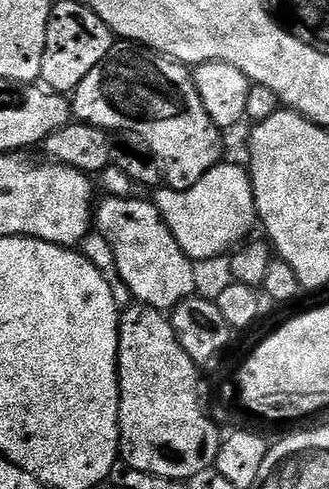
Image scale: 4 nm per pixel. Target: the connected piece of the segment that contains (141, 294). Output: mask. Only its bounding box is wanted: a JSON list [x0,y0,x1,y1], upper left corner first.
[94,197,198,313]

